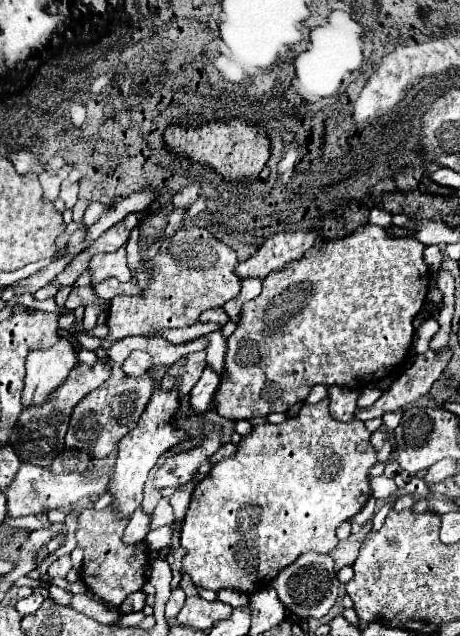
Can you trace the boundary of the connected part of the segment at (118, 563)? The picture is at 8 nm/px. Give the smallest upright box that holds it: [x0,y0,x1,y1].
[76,506,150,606]

